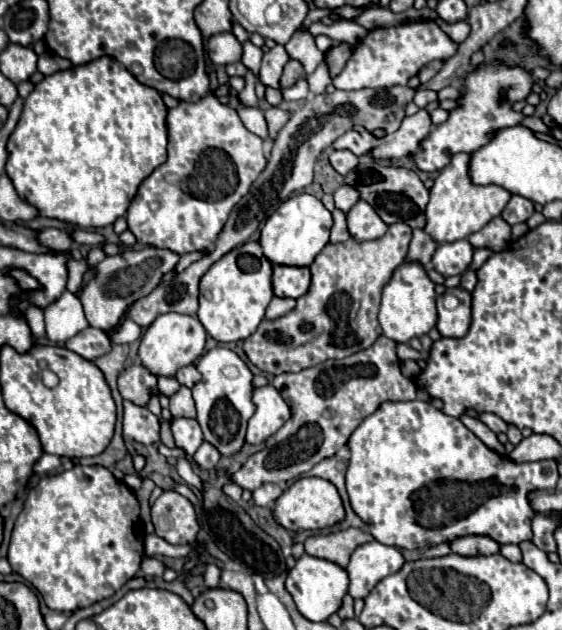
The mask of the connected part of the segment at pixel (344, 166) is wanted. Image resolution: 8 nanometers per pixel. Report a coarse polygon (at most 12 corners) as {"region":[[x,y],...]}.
{"region":[[329,150],[329,162],[341,176],[357,166],[351,150]]}

